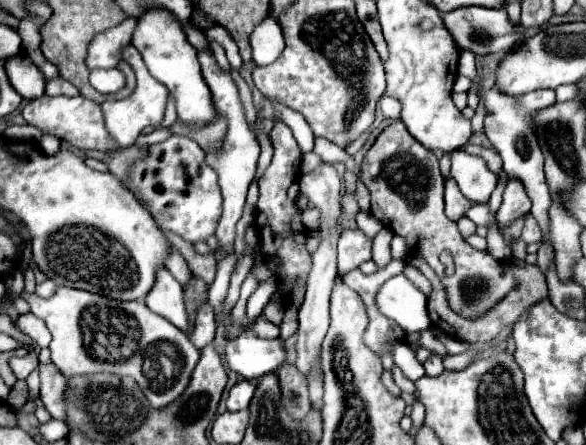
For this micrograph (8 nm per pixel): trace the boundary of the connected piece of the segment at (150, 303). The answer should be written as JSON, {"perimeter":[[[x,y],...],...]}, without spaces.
{"perimeter":[[[158,268],[156,282],[146,296],[146,306],[158,316],[164,316],[176,328],[190,332],[188,314],[184,308],[182,284],[166,268]]]}

